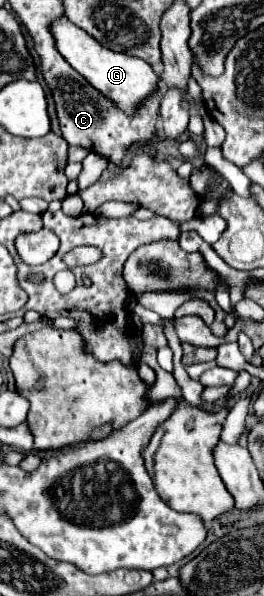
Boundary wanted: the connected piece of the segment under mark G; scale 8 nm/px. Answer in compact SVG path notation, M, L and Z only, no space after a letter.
M65 16L57 18L51 22L51 32L55 38L55 46L57 52L99 92L103 92L105 96L109 96L109 100L113 100L123 112L131 114L137 110L137 106L141 104L141 100L145 100L145 96L149 92L153 92L157 88L159 78L155 76L155 72L151 70L151 66L135 56L129 54L121 54L121 52L113 52L109 48L103 48L93 36L89 36L85 30L77 28L73 22L69 22Z

